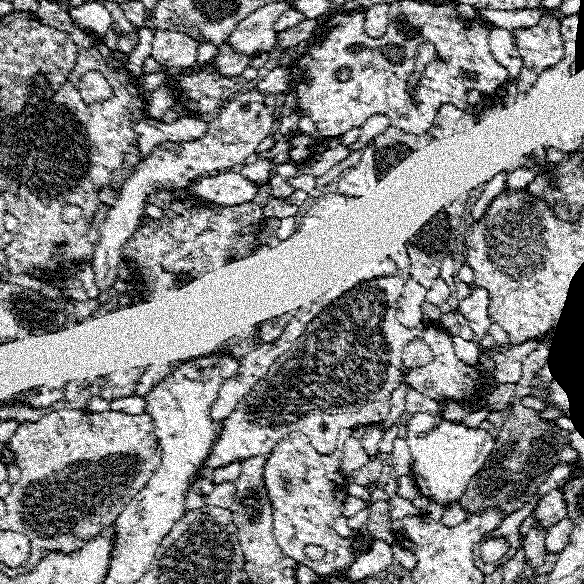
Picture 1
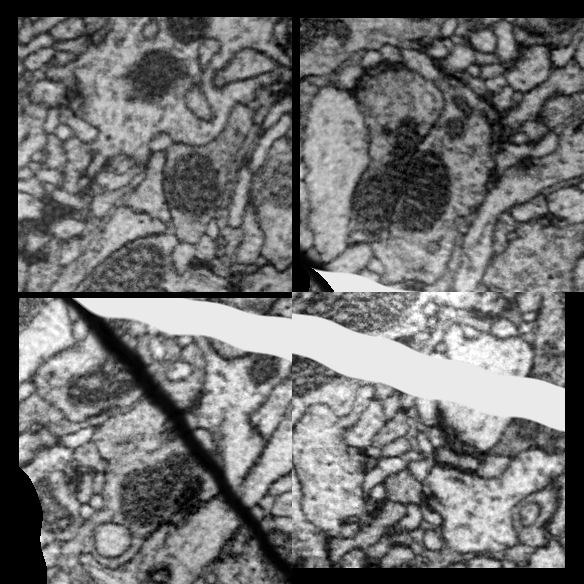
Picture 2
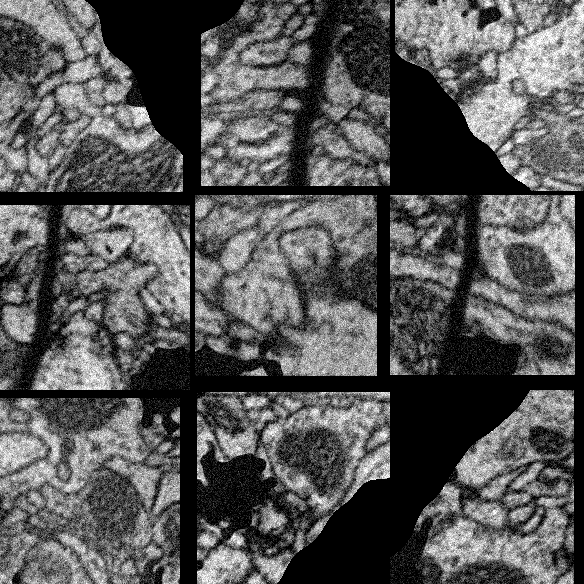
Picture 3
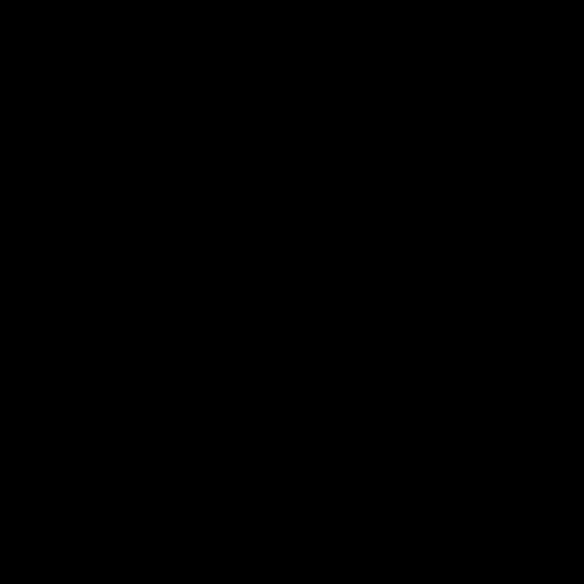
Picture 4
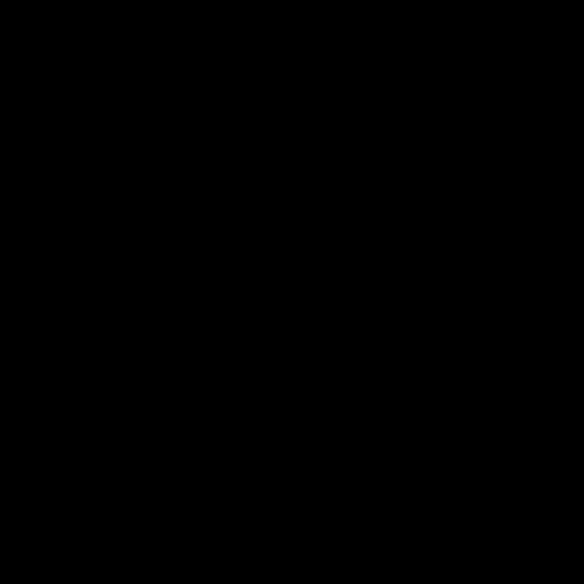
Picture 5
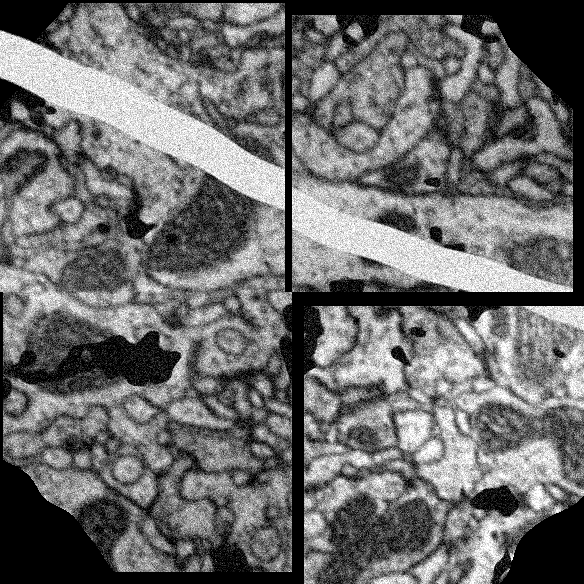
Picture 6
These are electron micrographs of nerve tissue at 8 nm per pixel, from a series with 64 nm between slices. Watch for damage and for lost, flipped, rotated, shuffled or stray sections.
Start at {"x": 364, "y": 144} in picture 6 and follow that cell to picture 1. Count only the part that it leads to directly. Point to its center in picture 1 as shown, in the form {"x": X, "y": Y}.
{"x": 355, "y": 458}

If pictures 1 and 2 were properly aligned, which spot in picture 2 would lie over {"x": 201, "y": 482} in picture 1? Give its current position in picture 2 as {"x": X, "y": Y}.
{"x": 264, "y": 489}

